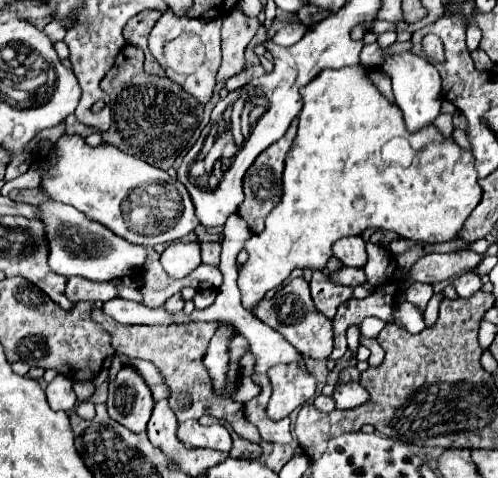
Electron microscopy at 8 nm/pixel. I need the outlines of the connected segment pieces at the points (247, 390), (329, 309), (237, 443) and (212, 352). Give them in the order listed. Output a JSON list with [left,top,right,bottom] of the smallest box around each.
[[233,378,259,402],[309,272,353,318],[231,434,261,458],[205,324,235,392]]

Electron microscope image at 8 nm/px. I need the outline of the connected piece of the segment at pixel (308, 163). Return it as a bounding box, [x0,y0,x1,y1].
[239,64,481,310]

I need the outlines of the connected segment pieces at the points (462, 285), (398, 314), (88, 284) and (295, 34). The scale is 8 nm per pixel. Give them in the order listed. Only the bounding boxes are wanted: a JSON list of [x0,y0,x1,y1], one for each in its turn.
[[451,272,481,298],[393,302,425,334],[67,276,117,302],[271,24,307,46]]

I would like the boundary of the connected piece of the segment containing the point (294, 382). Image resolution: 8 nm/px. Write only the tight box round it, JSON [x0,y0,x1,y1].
[267,364,315,420]

